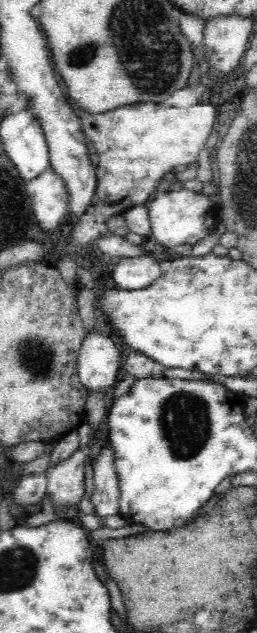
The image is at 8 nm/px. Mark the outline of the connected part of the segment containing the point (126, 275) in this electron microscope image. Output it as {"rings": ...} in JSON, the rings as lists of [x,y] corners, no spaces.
{"rings":[[[148,254],[125,257],[114,265],[112,278],[117,287],[125,291],[148,288],[163,274],[159,263]]]}

